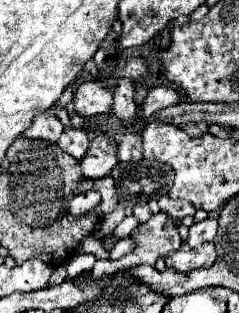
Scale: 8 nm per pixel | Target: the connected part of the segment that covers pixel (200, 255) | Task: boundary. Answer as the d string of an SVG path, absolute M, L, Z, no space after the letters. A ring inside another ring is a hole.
M183 244L177 252L169 252L165 262L167 262L167 266L171 266L179 272L209 268L215 262L215 248L213 248L213 244L201 244L199 248L189 248L187 244Z

